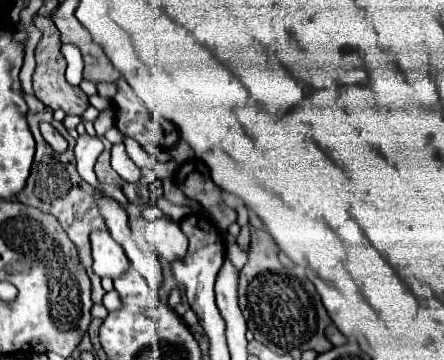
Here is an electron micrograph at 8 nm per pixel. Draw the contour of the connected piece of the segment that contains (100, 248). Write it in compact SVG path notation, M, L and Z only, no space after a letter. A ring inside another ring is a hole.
M95 230L91 236L93 246L93 270L97 276L109 276L117 278L129 268L129 260L123 252L123 248L111 238L109 230Z

